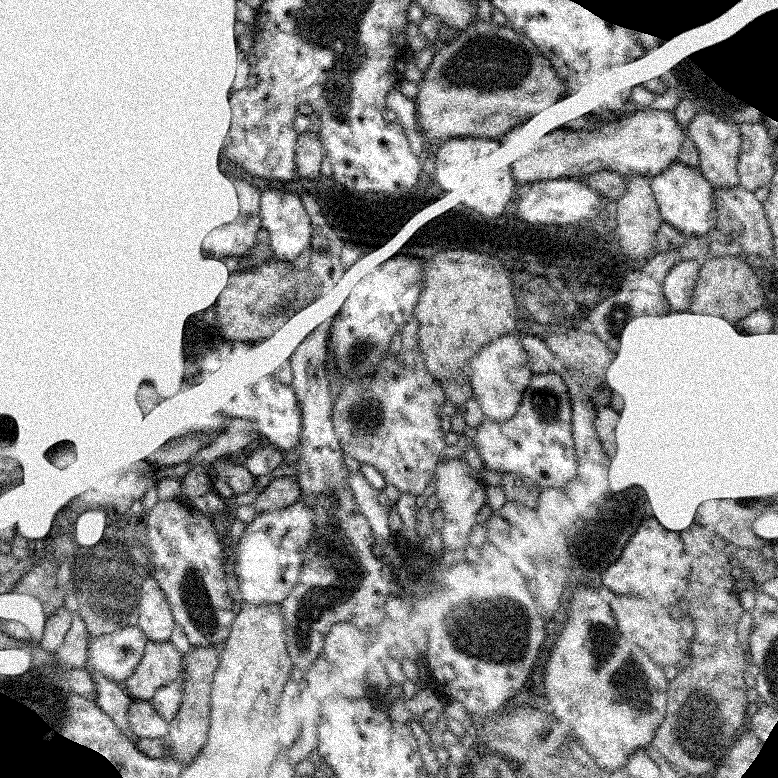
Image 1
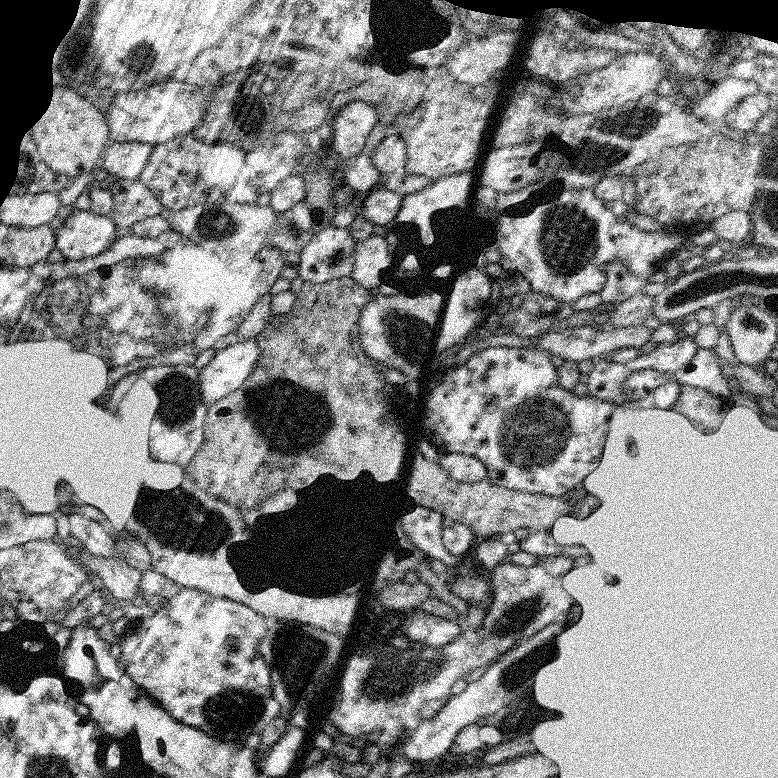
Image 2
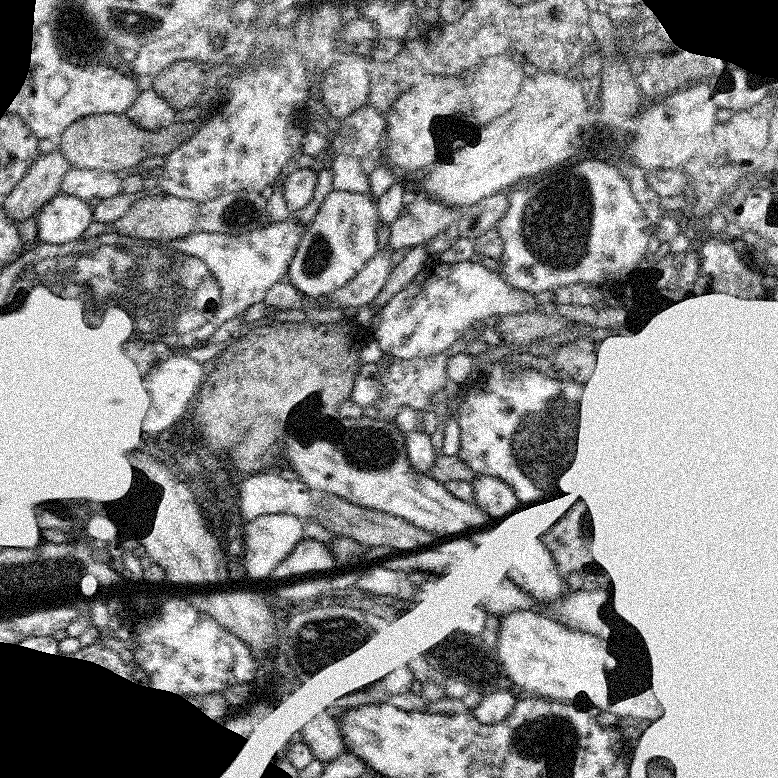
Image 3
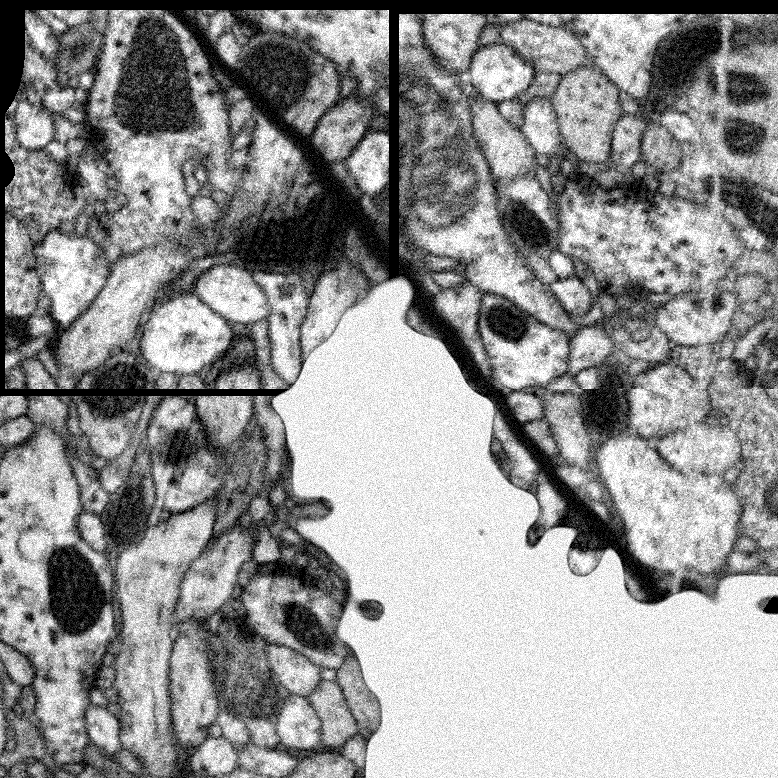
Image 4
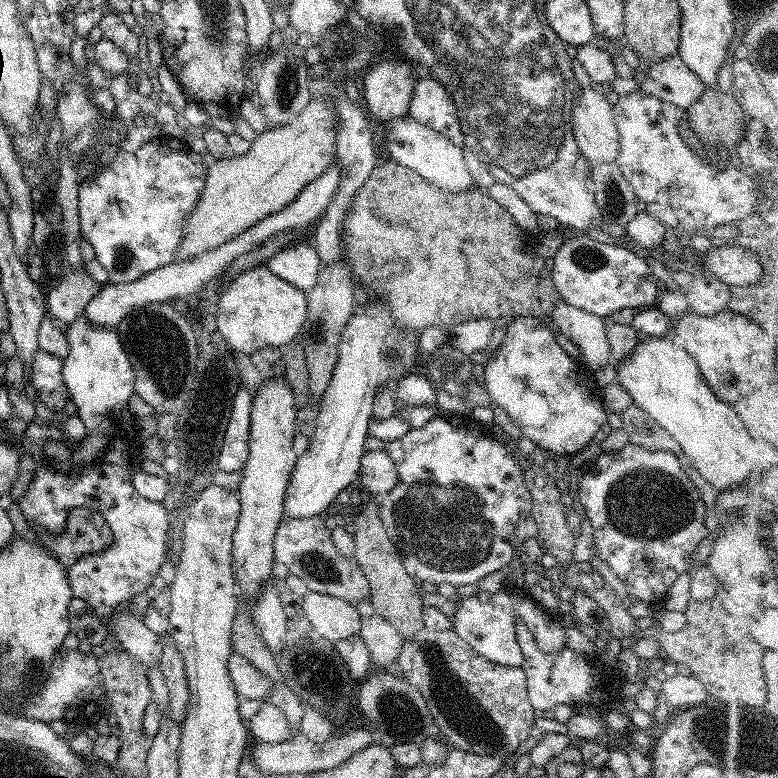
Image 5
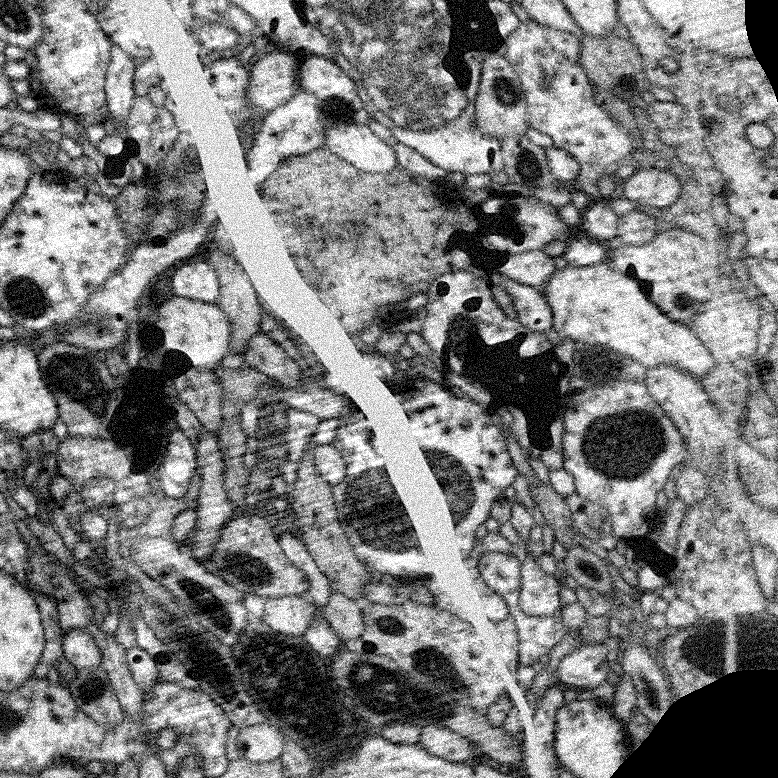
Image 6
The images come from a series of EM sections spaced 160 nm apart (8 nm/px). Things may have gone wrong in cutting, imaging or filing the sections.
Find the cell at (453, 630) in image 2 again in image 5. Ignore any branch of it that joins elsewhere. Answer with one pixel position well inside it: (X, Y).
(235, 451)

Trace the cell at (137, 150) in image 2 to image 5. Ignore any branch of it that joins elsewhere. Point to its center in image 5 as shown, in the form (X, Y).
(670, 78)

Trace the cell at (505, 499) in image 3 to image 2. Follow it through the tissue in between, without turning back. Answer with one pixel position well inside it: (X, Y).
(466, 469)

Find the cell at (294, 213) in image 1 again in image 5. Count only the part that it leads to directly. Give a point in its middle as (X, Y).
(298, 265)

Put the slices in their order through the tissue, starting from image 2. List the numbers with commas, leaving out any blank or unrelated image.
2, 6, 5, 3, 4, 1

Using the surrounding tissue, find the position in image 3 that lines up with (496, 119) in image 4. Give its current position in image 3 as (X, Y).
(108, 224)

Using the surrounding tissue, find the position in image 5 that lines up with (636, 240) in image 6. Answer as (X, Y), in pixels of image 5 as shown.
(701, 312)

